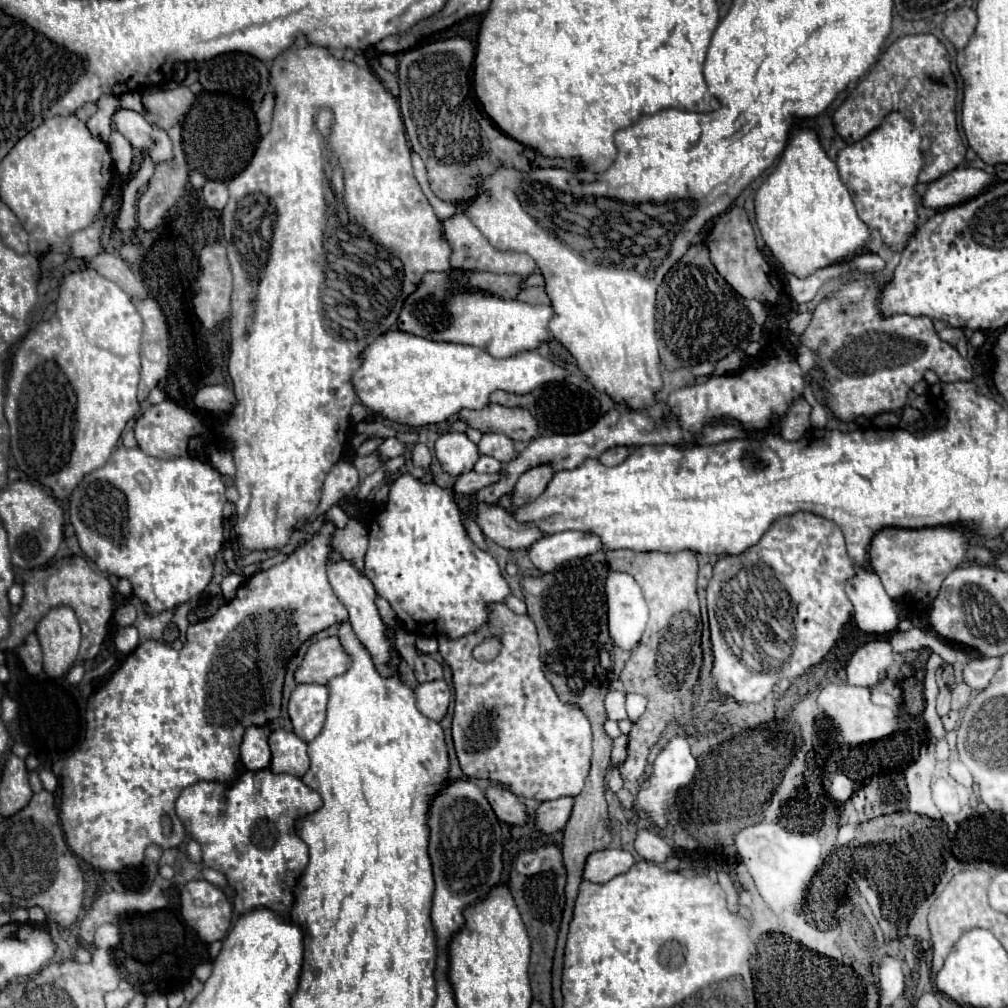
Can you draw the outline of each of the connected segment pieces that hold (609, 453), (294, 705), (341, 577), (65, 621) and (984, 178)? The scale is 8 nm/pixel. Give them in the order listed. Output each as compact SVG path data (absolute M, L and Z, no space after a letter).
M613 447L613 449L607 449L607 451L599 457L599 461L601 461L603 465L619 465L621 461L625 461L627 455L629 455L627 447Z
M297 685L291 693L287 713L293 723L293 733L305 743L311 743L325 721L327 707L327 687L325 685Z
M339 561L339 563L329 563L327 565L327 575L329 575L329 583L335 591L335 595L341 599L341 603L347 607L349 611L349 621L357 633L357 637L361 639L361 643L371 651L373 655L373 661L379 669L381 675L391 675L391 667L387 665L387 659L389 659L389 647L391 643L385 639L385 625L381 621L381 615L375 607L375 587L373 583L361 575L349 561Z
M53 607L35 627L49 677L63 677L79 651L79 621L71 607Z
M953 169L941 179L929 183L923 195L923 207L943 209L959 205L967 199L973 199L977 193L987 189L997 177L989 175L981 169Z

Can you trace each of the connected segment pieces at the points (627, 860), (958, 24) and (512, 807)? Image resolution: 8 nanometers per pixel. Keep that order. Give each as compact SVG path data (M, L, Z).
M603 849L589 855L585 865L585 879L591 883L607 883L613 877L627 873L633 863L633 855L623 849Z
M961 7L947 15L947 19L943 21L943 35L953 43L957 51L961 51L969 43L975 25L977 25L975 11L971 7Z
M489 787L485 791L497 819L507 827L525 827L529 823L527 807L505 787Z

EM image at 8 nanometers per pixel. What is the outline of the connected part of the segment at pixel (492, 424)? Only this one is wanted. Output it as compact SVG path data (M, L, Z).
M489 403L483 409L461 409L461 421L481 433L503 433L513 441L529 443L537 437L537 421L525 407L505 407Z

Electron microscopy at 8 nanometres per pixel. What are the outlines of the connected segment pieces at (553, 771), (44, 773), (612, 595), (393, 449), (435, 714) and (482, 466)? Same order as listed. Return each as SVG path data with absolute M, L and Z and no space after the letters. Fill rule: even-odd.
M497 603L491 609L489 615L489 623L473 633L473 635L465 635L461 639L445 639L439 637L439 653L443 655L443 659L449 663L449 667L453 669L453 685L455 685L455 713L453 713L453 741L455 741L455 751L459 757L459 765L465 773L467 779L491 779L491 781L499 781L501 785L509 787L515 795L527 797L527 799L535 799L535 801L553 801L553 799L561 799L561 797L575 797L581 793L583 789L583 781L589 773L589 759L591 759L591 725L587 715L575 705L575 703L563 703L553 685L549 683L549 679L543 673L543 665L541 665L541 657L539 657L539 637L537 637L537 627L535 623L527 617L527 615L515 615L511 609L507 609L507 605ZM489 637L497 637L501 641L501 651L499 655L489 661L489 663L481 663L477 659L473 659L471 651L475 645L479 645L481 641L489 639Z
M41 769L41 771L39 771L39 779L41 779L41 783L43 783L43 789L45 789L45 791L53 793L53 791L57 789L57 777L55 777L51 771Z
M615 571L607 577L605 593L609 605L609 633L619 649L633 651L649 621L649 609L643 593L631 575Z
M391 437L387 439L381 447L379 447L379 453L381 453L381 459L391 459L391 457L397 457L397 455L403 455L407 451L407 445L401 443L397 437Z
M443 679L421 683L415 689L415 695L417 695L417 707L425 717L433 721L443 719L443 715L447 713L449 701L451 701L451 691Z
M481 455L473 469L475 469L477 473L497 473L501 467L503 467L503 465L501 465L497 459L487 457L487 455Z

